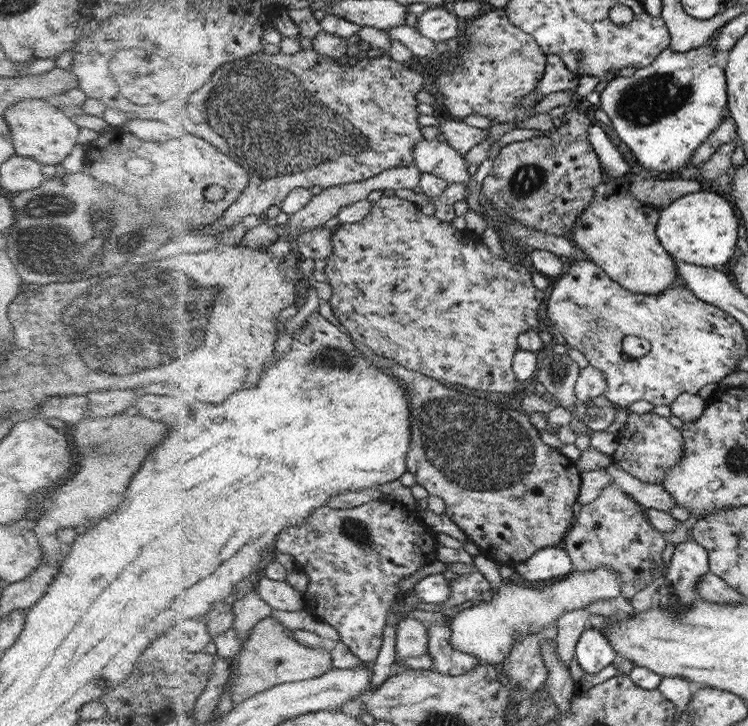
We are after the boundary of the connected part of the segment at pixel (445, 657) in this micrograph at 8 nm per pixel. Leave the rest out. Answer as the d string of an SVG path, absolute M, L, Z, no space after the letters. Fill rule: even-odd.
M428 622L429 653L433 656L432 670L440 674L460 676L482 663L479 658L451 647L451 629L442 622Z

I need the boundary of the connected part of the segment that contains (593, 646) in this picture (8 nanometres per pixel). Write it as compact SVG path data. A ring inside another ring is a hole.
M590 626L582 631L575 648L575 659L585 672L586 679L612 664L615 655L615 650L601 631Z

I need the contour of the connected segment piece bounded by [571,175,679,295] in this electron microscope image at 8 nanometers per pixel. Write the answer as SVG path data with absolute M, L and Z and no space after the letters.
M630 175L605 177L605 181L596 188L592 204L578 216L572 230L571 242L625 289L657 295L674 286L676 278L679 277L678 267L656 232L662 209L650 206L648 224L648 206L634 198L629 191L630 183Z

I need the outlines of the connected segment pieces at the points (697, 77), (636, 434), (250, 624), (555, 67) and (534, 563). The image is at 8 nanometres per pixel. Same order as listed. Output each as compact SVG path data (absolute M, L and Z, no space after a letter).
M711 44L689 52L674 52L670 47L654 64L636 69L632 76L617 76L599 88L600 108L611 120L616 136L630 148L636 162L656 172L676 172L690 164L696 150L723 124L728 115L726 69L719 63Z
M628 409L627 423L623 428L626 440L618 442L618 448L613 452L613 464L626 473L642 480L642 483L662 485L668 469L678 465L685 449L685 440L681 430L674 427L668 418L659 416L654 411L638 414Z
M256 591L249 592L243 599L238 600L234 609L237 614L235 629L240 631L245 644L249 640L251 630L262 620L270 618L274 612L274 607Z
M552 54L546 60L546 72L540 79L538 90L533 91L532 96L527 96L523 99L523 103L517 105L524 105L525 107L534 106L542 100L546 94L550 92L558 92L559 90L571 92L577 85L580 75L570 72L564 61L558 56Z
M562 546L546 547L528 560L515 563L515 570L526 581L540 581L567 575L572 571L572 561Z

